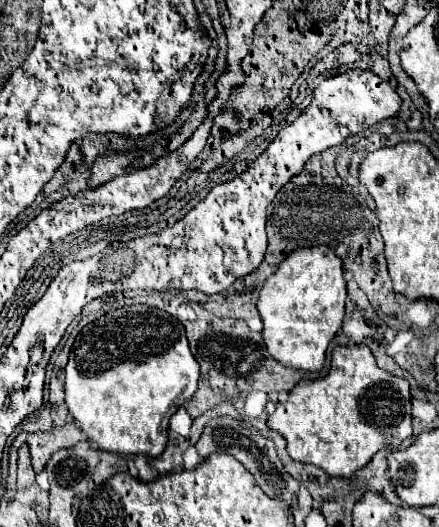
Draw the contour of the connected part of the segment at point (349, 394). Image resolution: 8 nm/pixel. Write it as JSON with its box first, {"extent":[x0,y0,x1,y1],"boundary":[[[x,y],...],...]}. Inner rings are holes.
{"extent":[268,344,412,478],"boundary":[[[356,344],[356,346],[336,346],[334,352],[332,352],[332,366],[330,366],[328,376],[324,376],[320,380],[302,380],[302,382],[298,382],[296,388],[288,394],[288,400],[280,402],[276,406],[276,412],[268,418],[268,428],[278,430],[288,440],[288,454],[292,456],[292,460],[314,464],[314,466],[322,468],[324,472],[328,472],[330,476],[346,476],[348,478],[356,470],[364,468],[378,450],[396,450],[404,438],[412,436],[412,396],[410,396],[410,384],[408,384],[408,380],[392,376],[390,372],[384,372],[382,368],[378,368],[372,352],[368,352],[366,346],[362,346],[362,344]]]}

